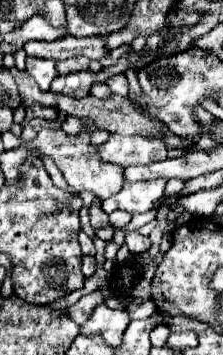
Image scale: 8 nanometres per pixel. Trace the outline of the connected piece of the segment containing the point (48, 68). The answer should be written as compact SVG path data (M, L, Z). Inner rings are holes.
M27 58L27 74L39 84L43 92L49 90L49 84L57 76L55 62L51 60L39 60L39 58Z

